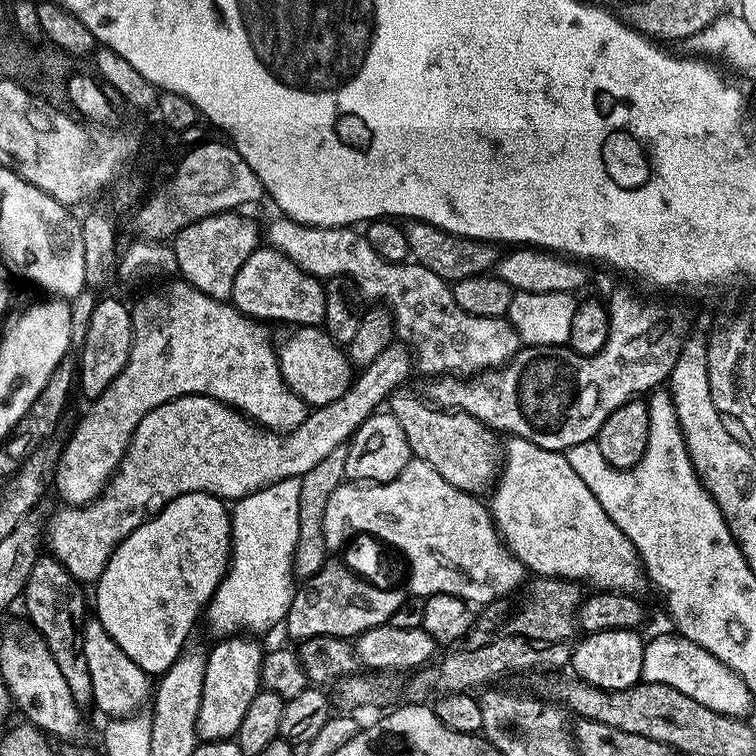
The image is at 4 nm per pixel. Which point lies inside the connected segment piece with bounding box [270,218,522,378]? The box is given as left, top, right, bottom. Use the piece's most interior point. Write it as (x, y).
(445, 340)

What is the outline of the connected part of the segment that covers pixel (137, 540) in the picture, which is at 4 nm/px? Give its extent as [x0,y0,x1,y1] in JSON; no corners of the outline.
[94,494,232,678]

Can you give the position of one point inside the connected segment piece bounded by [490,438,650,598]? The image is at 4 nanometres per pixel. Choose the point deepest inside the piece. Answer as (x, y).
(548, 518)

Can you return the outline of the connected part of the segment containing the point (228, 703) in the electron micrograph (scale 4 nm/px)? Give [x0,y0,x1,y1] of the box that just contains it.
[197,638,265,742]

